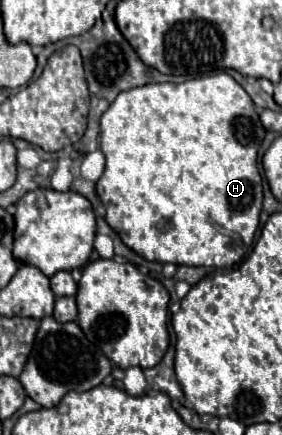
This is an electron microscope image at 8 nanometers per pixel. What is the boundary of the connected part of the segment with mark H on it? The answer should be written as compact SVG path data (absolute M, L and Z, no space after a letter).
M217 73L209 77L189 79L183 83L153 83L135 87L129 91L123 91L117 95L117 99L109 105L109 109L101 117L101 151L107 159L105 171L101 179L97 181L97 193L101 197L101 203L105 205L105 221L111 229L117 231L121 241L133 249L137 255L145 257L147 261L159 261L159 263L175 263L175 265L193 265L193 267L219 267L227 269L243 261L245 253L253 245L255 231L259 227L259 213L261 213L261 201L263 201L263 187L261 187L261 175L257 169L257 151L265 137L265 129L259 121L259 115L255 111L253 101L245 93L245 89L227 73Z

